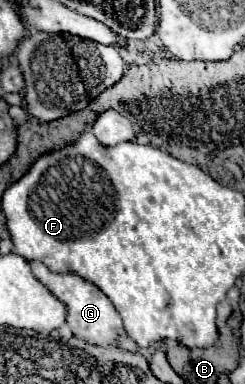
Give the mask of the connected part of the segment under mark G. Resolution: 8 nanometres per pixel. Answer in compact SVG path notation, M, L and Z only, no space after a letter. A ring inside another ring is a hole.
M31 260L31 270L33 274L67 306L67 324L71 326L73 334L89 344L117 344L115 338L123 332L123 322L111 300L87 278L75 274L75 272L65 272L65 274L55 274L51 272L45 264L39 260Z

